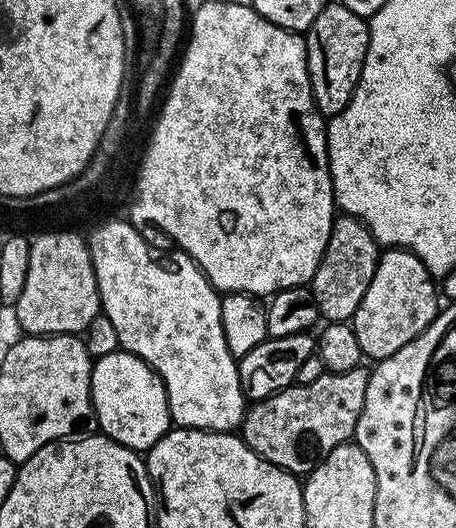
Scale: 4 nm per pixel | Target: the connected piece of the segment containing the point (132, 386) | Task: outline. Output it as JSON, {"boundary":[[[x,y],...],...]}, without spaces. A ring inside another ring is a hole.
{"boundary":[[[131,353],[104,355],[91,364],[90,401],[98,416],[98,429],[127,449],[149,451],[172,428],[166,388],[158,372]]]}

